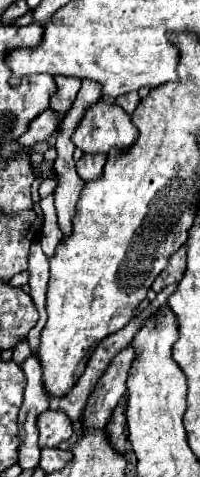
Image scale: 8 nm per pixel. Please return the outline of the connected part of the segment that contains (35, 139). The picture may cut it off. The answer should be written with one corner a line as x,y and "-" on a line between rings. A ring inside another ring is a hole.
46,109
42,115
38,115
36,119
30,121
30,127
26,129
24,135
20,135
18,143
22,147
32,147
34,143
40,143
44,139
48,139
54,131
56,131
56,125
60,123
60,117
52,111
52,109

